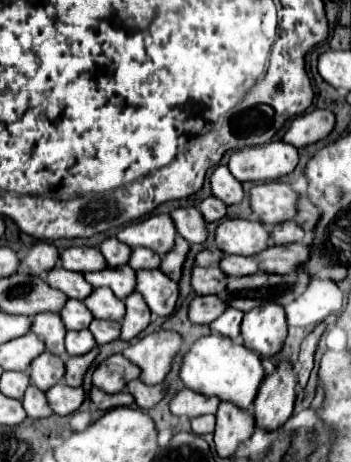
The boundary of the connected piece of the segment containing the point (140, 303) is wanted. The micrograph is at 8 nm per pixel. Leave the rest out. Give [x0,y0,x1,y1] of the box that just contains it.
[120,291,150,341]

